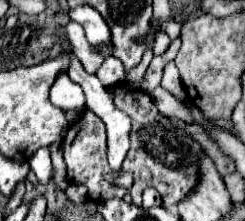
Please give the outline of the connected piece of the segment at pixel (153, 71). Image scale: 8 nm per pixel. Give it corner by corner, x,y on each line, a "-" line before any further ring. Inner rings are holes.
180,38
172,40
170,42
170,48
166,50
166,54
162,56
154,56
154,62
148,66
148,72
146,72
146,78
144,78
144,84
142,88
146,92
152,92
156,86
160,86
160,80
162,80
162,70
168,62
172,62
176,58
176,52
178,52
178,46
180,46

